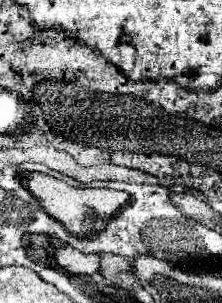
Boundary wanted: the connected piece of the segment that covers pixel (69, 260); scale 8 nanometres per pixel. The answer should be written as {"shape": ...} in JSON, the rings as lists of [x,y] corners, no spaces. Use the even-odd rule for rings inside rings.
{"shape":[[[65,245],[55,251],[55,261],[69,271],[71,275],[95,277],[99,273],[99,255],[85,255],[71,245]]]}

